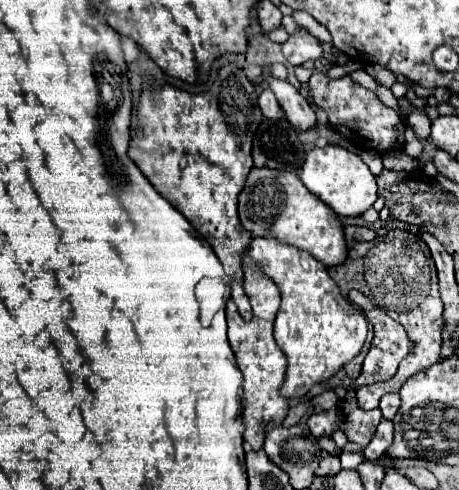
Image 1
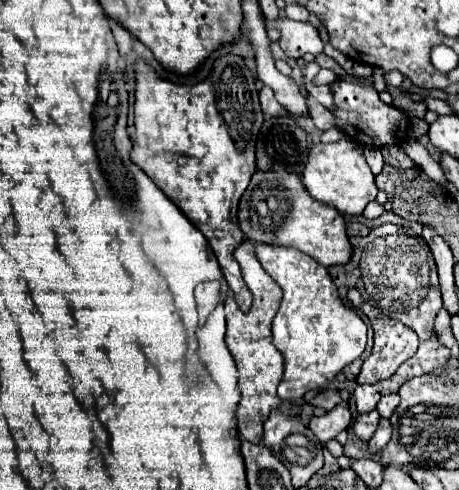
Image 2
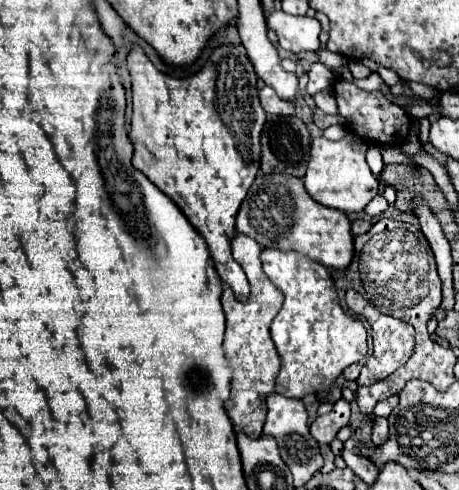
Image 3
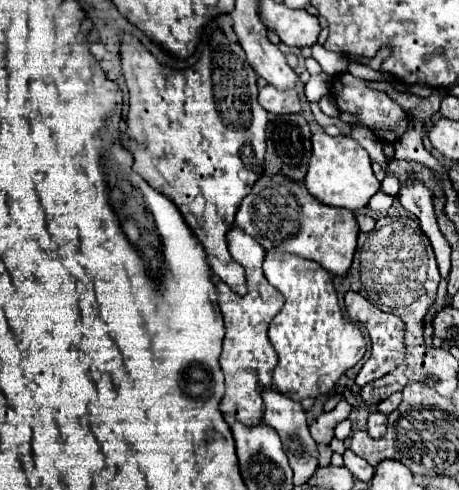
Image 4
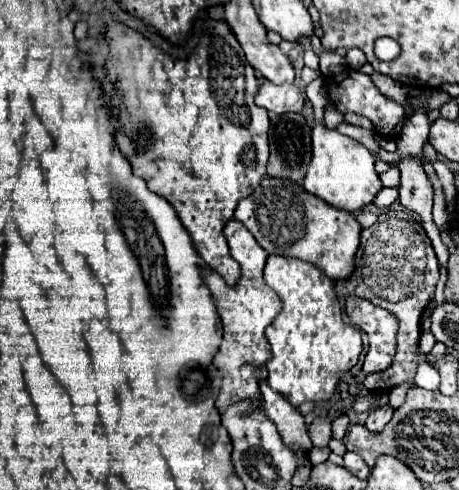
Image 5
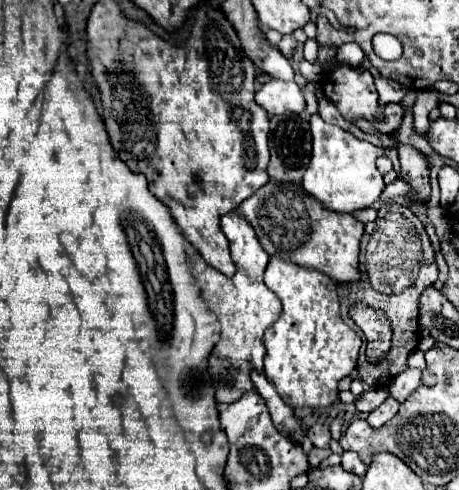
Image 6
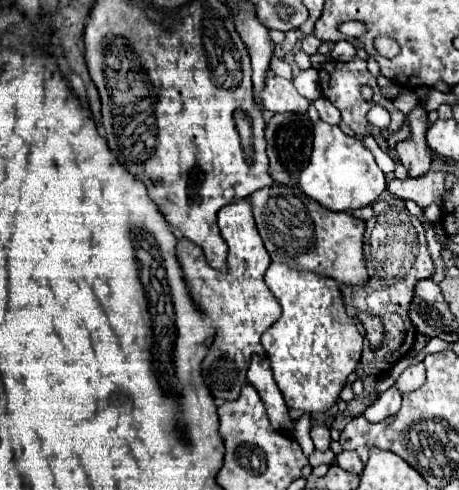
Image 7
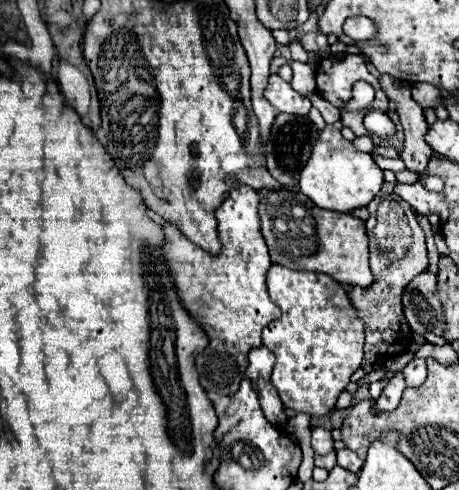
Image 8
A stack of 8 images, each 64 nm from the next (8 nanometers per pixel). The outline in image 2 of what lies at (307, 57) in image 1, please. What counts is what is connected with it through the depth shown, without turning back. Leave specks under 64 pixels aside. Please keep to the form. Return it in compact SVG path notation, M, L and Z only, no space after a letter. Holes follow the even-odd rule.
M278 18L276 28L282 32L282 38L278 44L288 58L298 60L306 54L320 54L324 50L318 30L312 24L296 22L290 18Z

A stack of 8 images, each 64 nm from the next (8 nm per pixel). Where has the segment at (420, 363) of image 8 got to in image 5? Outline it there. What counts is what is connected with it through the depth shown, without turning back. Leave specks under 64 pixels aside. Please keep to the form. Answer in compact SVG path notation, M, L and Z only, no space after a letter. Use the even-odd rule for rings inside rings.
M406 382L404 386L392 388L392 392L388 394L388 406L396 410L396 408L398 408L398 406L400 406L400 404L406 400L406 390L408 390L412 384L414 384L414 382Z

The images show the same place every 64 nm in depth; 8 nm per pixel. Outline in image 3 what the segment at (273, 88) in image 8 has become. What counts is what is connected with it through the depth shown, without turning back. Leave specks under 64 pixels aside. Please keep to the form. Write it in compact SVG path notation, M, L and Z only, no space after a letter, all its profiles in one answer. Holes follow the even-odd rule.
M264 86L260 90L260 104L262 104L262 108L268 114L282 114L282 116L294 114L294 104L292 102L286 102L286 100L280 100L276 96L276 92L272 88L268 88L268 86Z

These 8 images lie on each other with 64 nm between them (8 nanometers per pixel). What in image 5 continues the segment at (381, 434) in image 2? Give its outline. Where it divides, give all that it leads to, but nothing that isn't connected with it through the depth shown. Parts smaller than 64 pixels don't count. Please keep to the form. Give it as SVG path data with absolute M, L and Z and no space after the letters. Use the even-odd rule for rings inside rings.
M382 406L382 408L378 408L378 410L372 410L370 416L368 416L368 420L366 420L368 430L370 430L370 432L382 432L384 426L390 422L392 412L394 412L394 410L392 410L390 406Z

